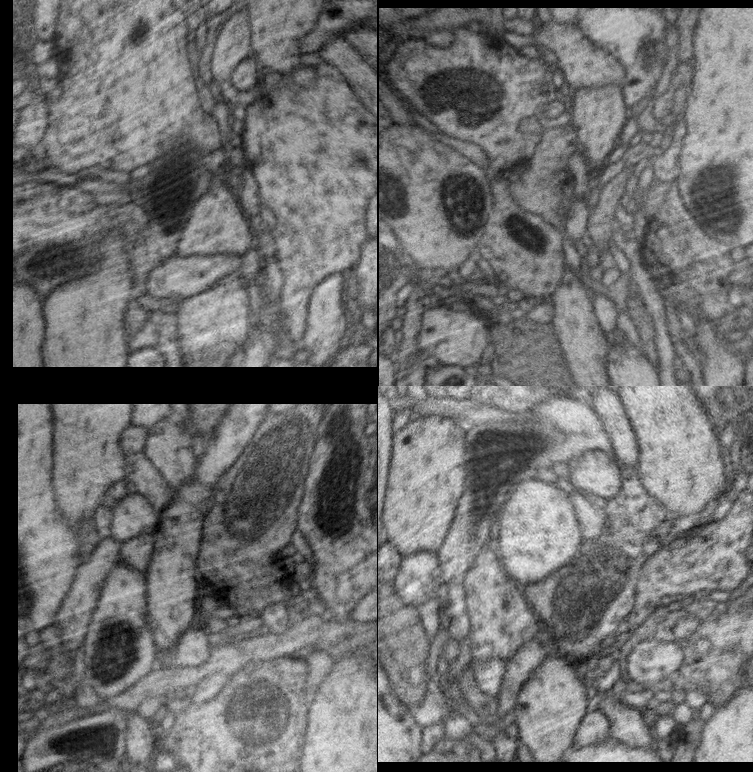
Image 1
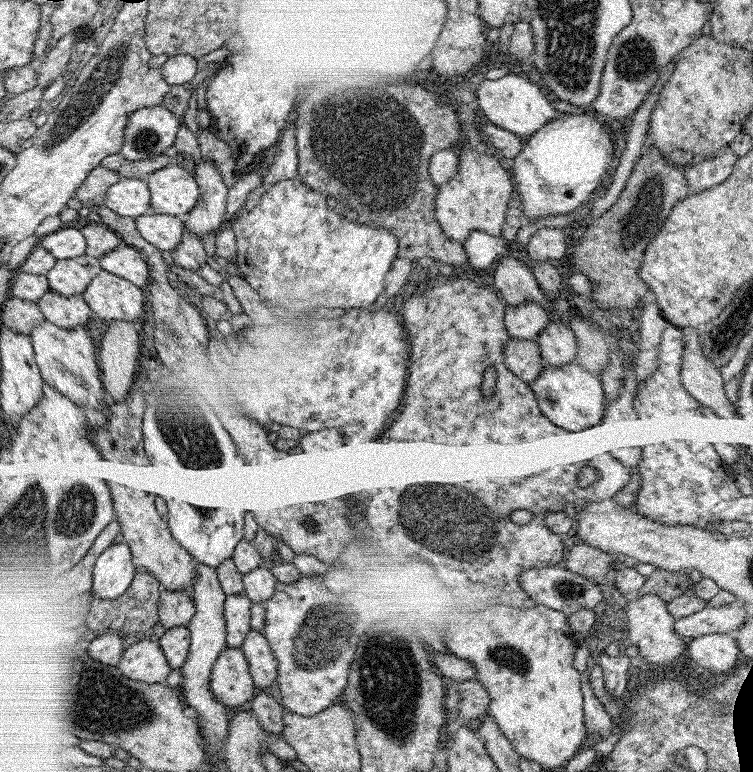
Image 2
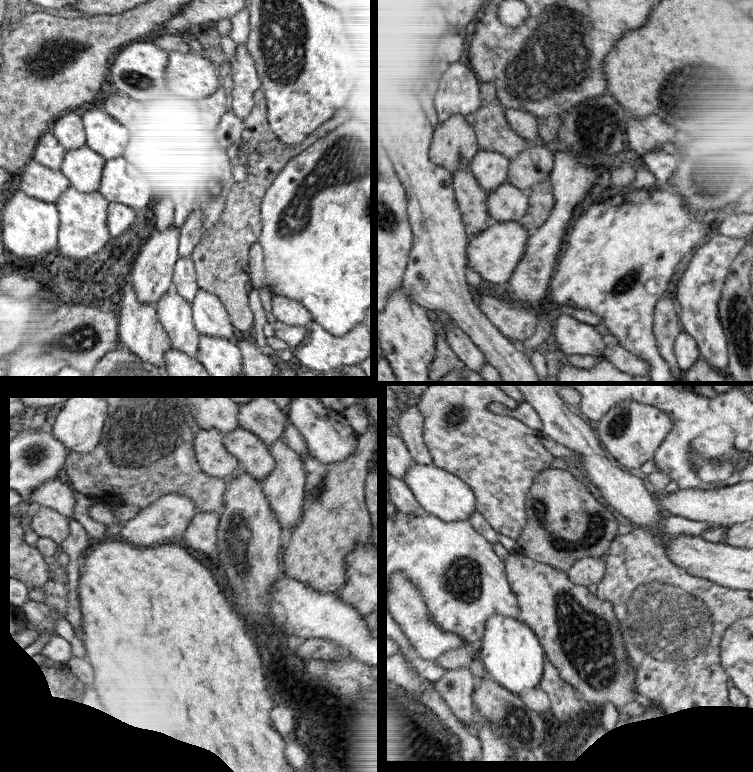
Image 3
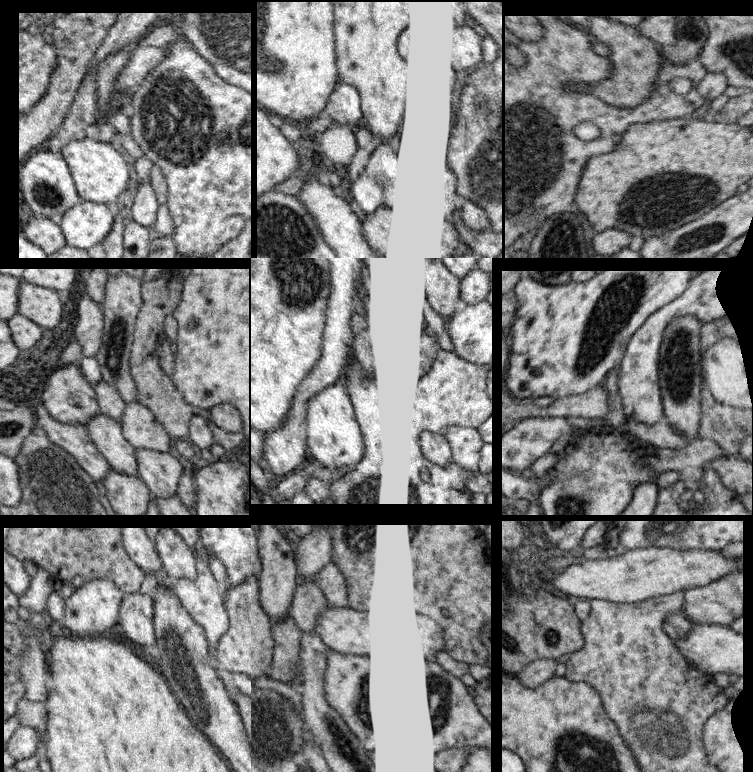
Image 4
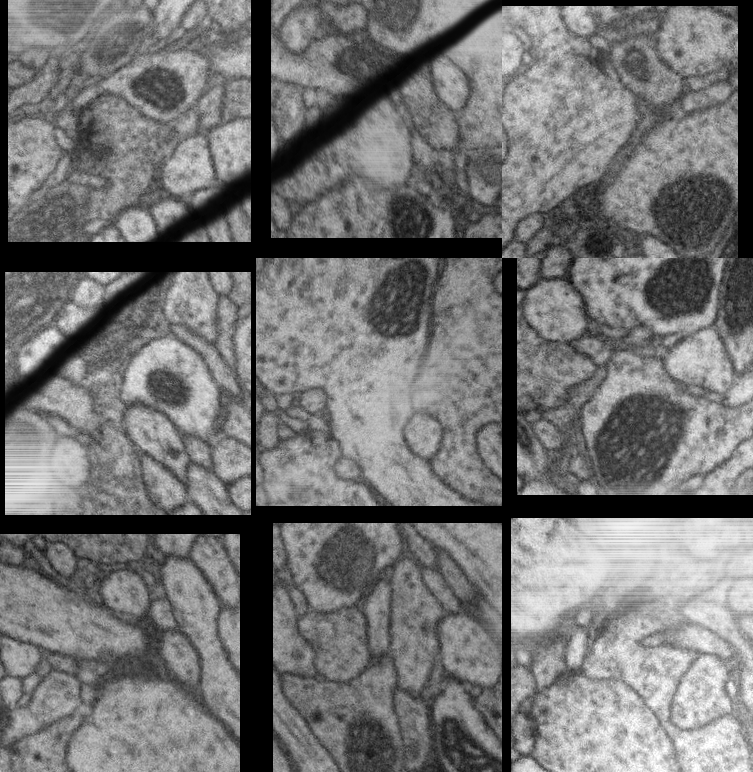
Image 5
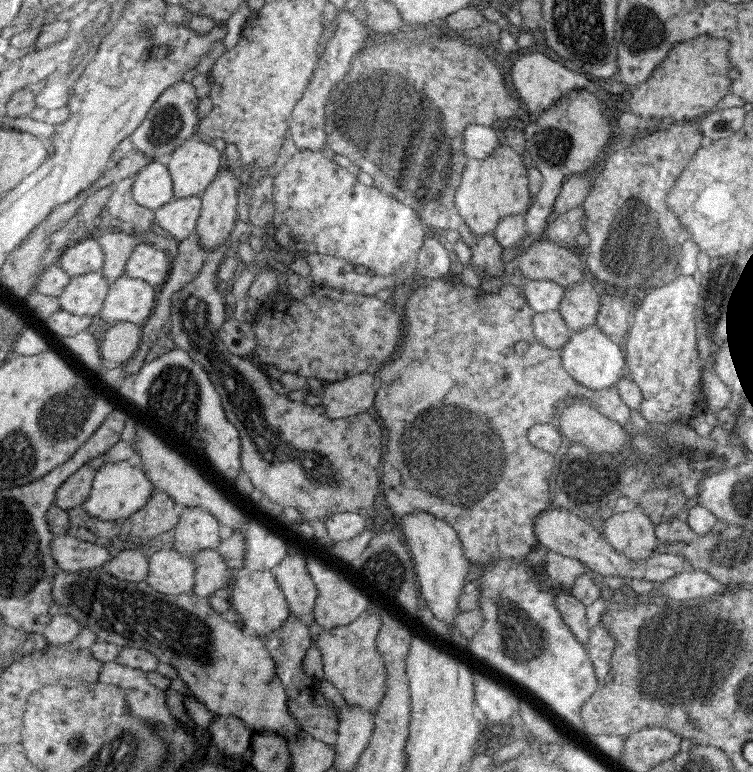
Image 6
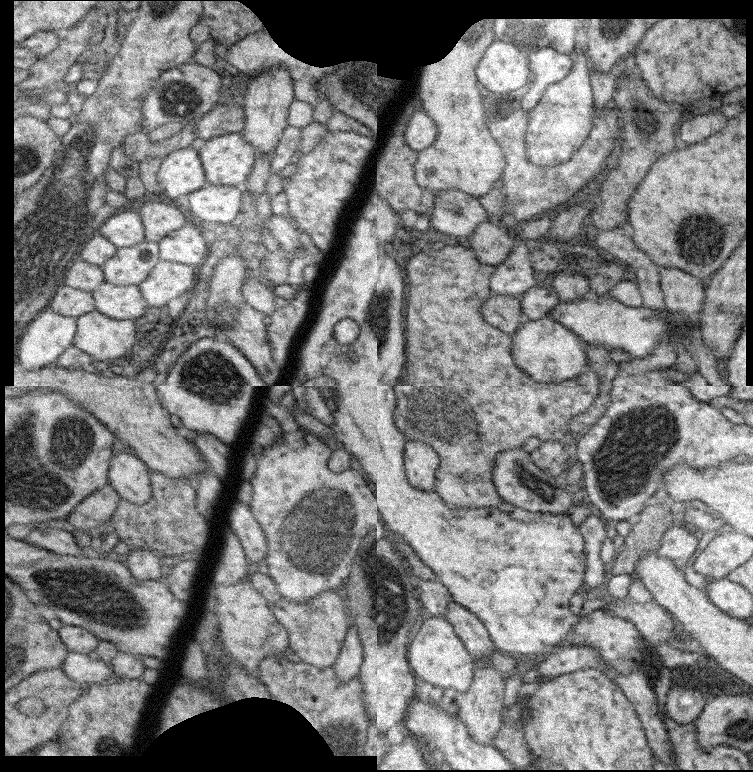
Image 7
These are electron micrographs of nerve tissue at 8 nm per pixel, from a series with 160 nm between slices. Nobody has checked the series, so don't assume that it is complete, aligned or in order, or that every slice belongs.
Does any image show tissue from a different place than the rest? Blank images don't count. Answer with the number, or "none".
1

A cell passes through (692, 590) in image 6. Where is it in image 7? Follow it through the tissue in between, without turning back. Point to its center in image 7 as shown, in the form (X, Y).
(727, 596)

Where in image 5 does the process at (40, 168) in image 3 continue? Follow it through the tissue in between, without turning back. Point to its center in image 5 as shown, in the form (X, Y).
(73, 321)

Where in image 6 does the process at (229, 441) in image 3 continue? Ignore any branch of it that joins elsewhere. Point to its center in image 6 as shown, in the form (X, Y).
(256, 600)

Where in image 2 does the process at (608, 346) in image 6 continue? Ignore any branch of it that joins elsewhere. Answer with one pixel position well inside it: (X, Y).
(570, 400)

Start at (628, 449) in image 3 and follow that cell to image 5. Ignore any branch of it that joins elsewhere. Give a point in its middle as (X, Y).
(644, 435)

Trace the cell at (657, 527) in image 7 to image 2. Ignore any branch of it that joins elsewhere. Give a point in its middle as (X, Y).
(669, 585)

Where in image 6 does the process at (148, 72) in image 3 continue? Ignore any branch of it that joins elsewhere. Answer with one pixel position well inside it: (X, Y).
(152, 187)

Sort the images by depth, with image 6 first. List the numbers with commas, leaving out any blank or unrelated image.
6, 2, 7, 5, 4, 3

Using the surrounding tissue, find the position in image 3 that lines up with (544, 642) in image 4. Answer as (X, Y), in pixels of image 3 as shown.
(589, 542)

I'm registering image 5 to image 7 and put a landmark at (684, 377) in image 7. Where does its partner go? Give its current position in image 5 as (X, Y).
(708, 338)

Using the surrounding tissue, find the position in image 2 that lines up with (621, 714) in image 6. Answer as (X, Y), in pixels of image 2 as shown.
(625, 765)

